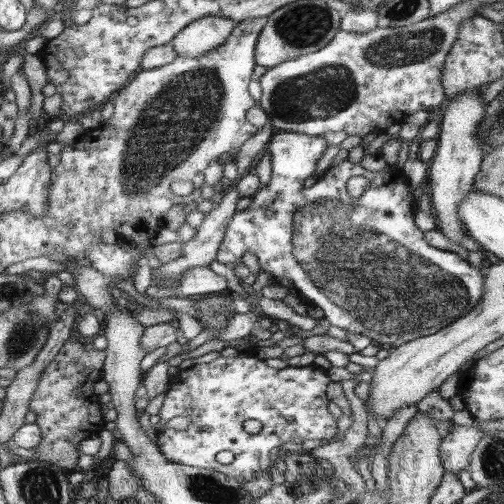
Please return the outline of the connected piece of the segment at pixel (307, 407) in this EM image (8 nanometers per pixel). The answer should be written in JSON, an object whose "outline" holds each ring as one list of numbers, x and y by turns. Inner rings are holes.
{"outline":[[239,354,238,356,232,356,230,358,222,357,220,355,210,363,193,364,189,368,180,369,174,376,169,378,169,386,167,388,168,392,166,392,165,394,163,405,159,411,159,422,162,425,166,424,168,420,174,418,174,416,182,415,189,415,191,422,185,430,166,428,157,431,156,444,160,445,160,450,164,452,164,456,167,458,167,460,176,465,182,464,186,466,208,468,223,473,229,478,236,478,242,483,248,480,253,480,255,478,255,475,260,472,260,470,266,471,268,469,268,466,270,466,270,458,268,458,268,452,270,452,272,448,276,448,276,446,282,446,284,442,292,441,293,438,297,436,300,436,300,438,303,438,304,440,326,440,331,439,333,436,336,436,336,420,334,420,334,416,330,414,328,410,326,410,326,404,328,404,328,398,326,398,326,386,328,386,330,382,332,382,332,380,328,378,326,369,322,370,322,367,316,366,315,364,307,367,283,365,283,367,275,366,274,368,270,368,270,366,266,366,266,362,264,362,264,360,260,360,260,358,256,358,256,356,242,356,242,354],[248,418,260,420,260,422,262,423,262,429,257,434,250,434,244,429,244,422,246,422],[224,450,231,450,234,453,234,462,230,462,230,464,220,464,220,462,216,460,216,454,218,454,218,452,224,452]]}

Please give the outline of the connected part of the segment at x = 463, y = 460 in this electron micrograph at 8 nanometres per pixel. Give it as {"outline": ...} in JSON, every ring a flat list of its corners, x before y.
{"outline":[[453,423,453,426,452,431,448,431,440,444,440,456,444,461,445,469,458,476,462,469,468,469,470,453,485,434,476,423,472,426]]}

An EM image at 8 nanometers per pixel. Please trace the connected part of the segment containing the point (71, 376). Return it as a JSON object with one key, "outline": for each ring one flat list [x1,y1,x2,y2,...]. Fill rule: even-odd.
{"outline":[[70,335,62,349,58,351,52,363,48,364,38,377,36,391,30,401,30,410,36,412,35,423,42,428,42,441,33,449,32,461,43,461,59,466,68,471,77,470,77,461,80,454,78,444,82,440,98,437,98,432,105,428,104,416,102,416,102,404,94,392,94,384,102,378,103,364,107,358,107,352,93,348,86,350,84,342,80,339,72,339]]}

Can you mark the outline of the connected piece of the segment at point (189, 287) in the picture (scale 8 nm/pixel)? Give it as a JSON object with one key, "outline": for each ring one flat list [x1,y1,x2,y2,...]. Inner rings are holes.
{"outline":[[210,267,192,268,184,272,178,287,180,287,178,296,189,298,229,292,226,278,215,274]]}

